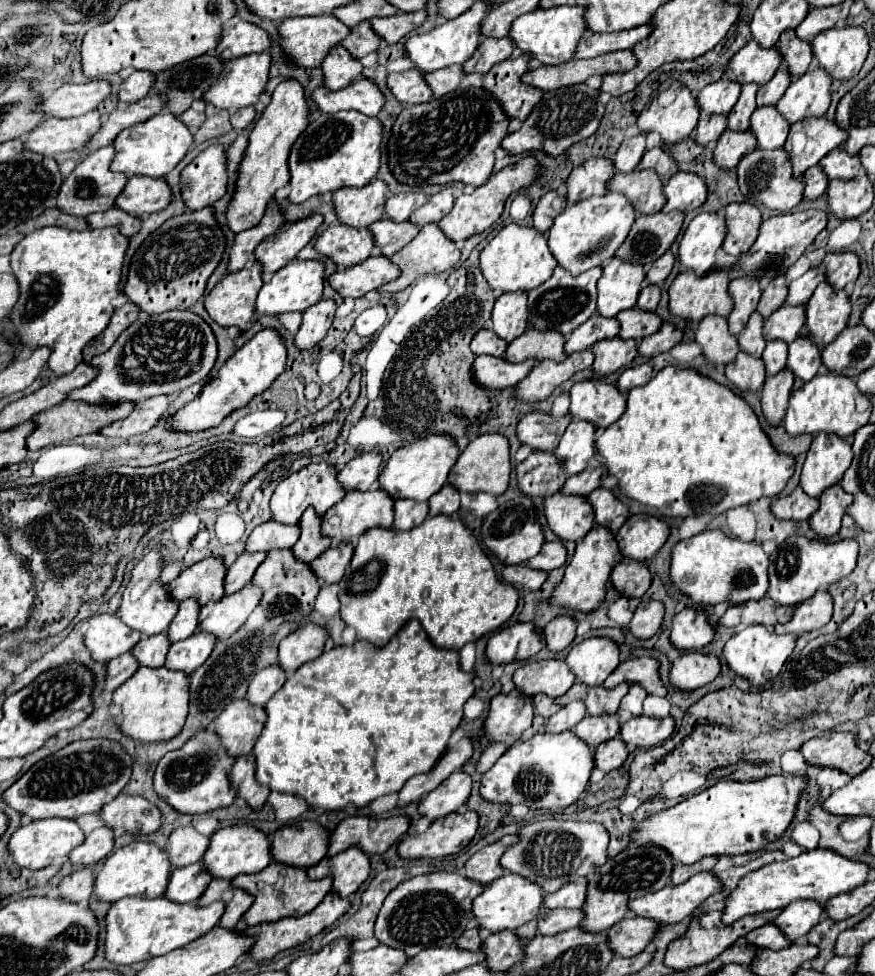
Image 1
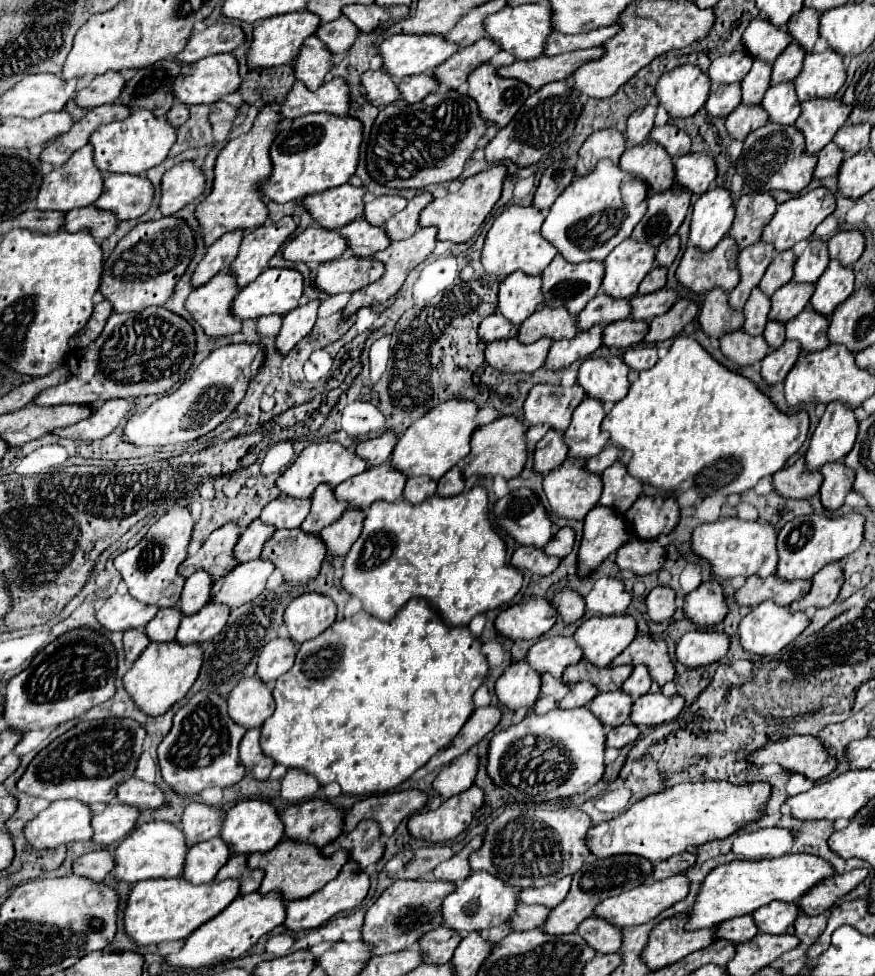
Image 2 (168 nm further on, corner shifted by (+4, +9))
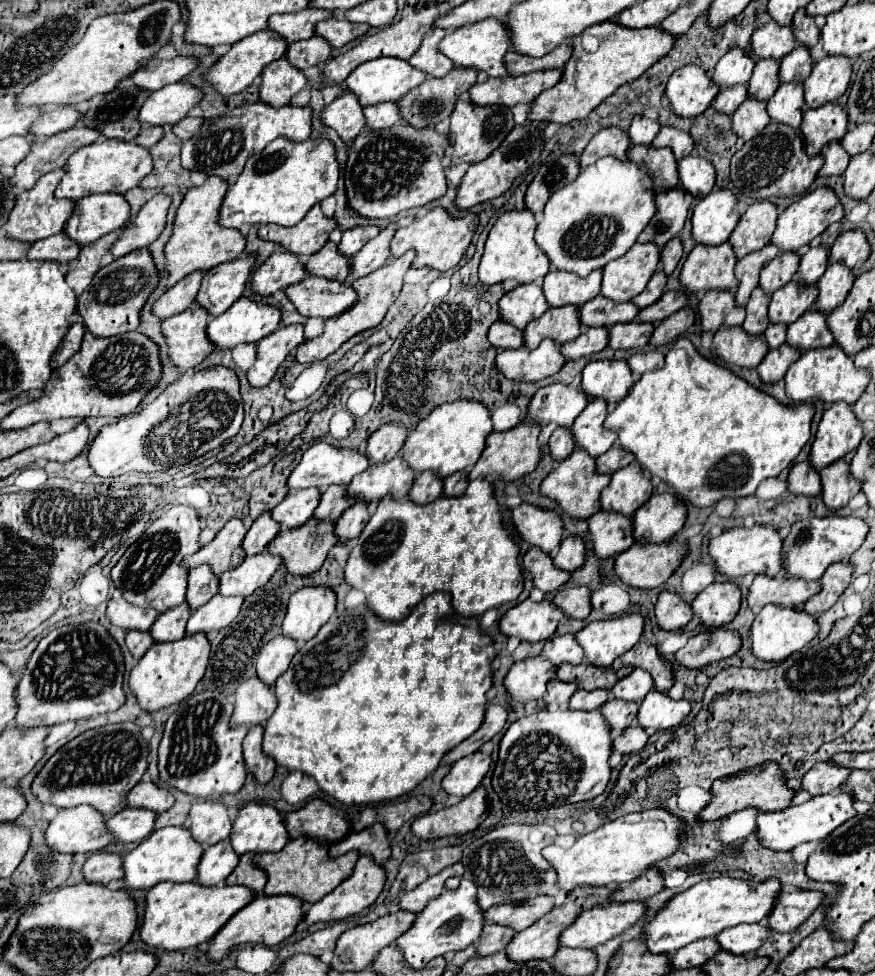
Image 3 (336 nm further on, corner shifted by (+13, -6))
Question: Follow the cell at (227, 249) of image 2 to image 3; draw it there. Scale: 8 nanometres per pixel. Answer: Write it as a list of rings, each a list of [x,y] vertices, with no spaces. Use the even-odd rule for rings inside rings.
[[[193,272],[189,276],[185,276],[185,280],[179,280],[175,286],[171,286],[153,306],[153,312],[159,318],[169,318],[173,314],[179,314],[183,310],[187,310],[189,306],[195,304],[197,292],[201,288],[201,280],[205,278],[207,272]]]

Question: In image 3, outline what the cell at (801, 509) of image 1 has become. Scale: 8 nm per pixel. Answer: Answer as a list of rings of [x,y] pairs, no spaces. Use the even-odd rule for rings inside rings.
[[[799,462],[791,468],[787,476],[787,490],[797,496],[809,496],[815,498],[821,492],[821,480],[819,474],[809,466],[809,462]]]

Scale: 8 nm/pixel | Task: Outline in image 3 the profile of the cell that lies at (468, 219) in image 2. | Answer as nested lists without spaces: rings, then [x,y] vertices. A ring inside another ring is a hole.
[[[437,206],[431,212],[427,212],[425,216],[411,222],[409,226],[403,226],[395,232],[395,236],[391,240],[391,256],[397,258],[397,256],[405,254],[407,250],[417,250],[417,256],[413,260],[413,268],[431,266],[439,272],[451,270],[465,256],[465,252],[471,244],[471,238],[477,230],[477,224],[479,224],[477,212],[465,212],[465,216],[451,216],[445,208]]]

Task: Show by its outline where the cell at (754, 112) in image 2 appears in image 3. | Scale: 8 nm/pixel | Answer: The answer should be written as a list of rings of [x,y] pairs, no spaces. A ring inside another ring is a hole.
[[[747,98],[735,110],[731,130],[739,140],[747,142],[747,140],[753,140],[753,136],[757,136],[767,124],[769,124],[769,114],[765,112],[765,102]]]

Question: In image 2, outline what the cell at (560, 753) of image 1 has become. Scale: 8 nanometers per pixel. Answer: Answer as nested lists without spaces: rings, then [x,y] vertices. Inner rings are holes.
[[[556,707],[546,715],[528,713],[520,723],[496,733],[488,753],[488,775],[516,801],[542,803],[558,797],[570,797],[574,793],[584,793],[588,787],[598,783],[604,775],[604,751],[606,751],[604,725],[602,721],[598,721],[598,717],[594,717],[594,713],[590,713],[588,707],[582,709]]]

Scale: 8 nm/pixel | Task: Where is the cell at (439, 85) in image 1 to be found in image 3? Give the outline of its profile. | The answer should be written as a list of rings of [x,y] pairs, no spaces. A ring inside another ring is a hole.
[[[381,102],[365,108],[365,118],[369,128],[391,128],[401,122],[401,108],[397,102]]]

